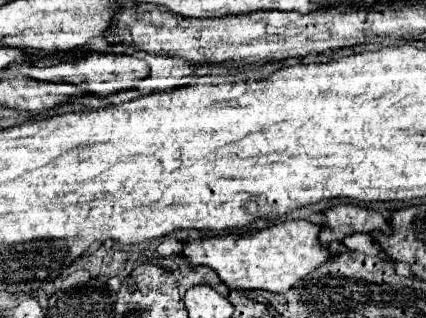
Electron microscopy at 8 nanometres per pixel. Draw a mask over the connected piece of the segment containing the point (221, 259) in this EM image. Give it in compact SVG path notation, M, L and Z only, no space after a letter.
M283 221L245 235L215 235L183 245L181 255L191 265L211 267L229 289L265 289L271 293L289 291L299 279L321 267L331 253L319 243L319 225L309 221Z

